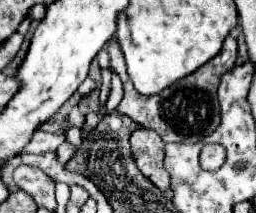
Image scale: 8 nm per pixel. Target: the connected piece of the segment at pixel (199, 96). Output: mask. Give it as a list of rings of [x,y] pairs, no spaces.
[[[227,37],[227,41],[223,43],[223,49],[219,51],[217,57],[213,57],[203,69],[197,69],[191,77],[185,77],[181,81],[181,85],[173,85],[169,89],[165,89],[163,93],[157,95],[141,95],[135,91],[135,87],[131,85],[131,79],[127,77],[125,65],[123,65],[123,55],[119,53],[119,49],[115,49],[115,43],[111,41],[107,45],[107,51],[111,55],[111,65],[109,69],[113,73],[117,73],[123,81],[123,99],[117,107],[117,111],[121,115],[131,117],[135,123],[153,129],[159,133],[159,137],[163,139],[163,143],[197,143],[203,137],[207,137],[209,133],[215,131],[215,127],[219,125],[219,101],[217,101],[217,87],[221,81],[221,75],[227,73],[229,69],[235,67],[235,59],[237,59],[237,41],[235,37]]]

